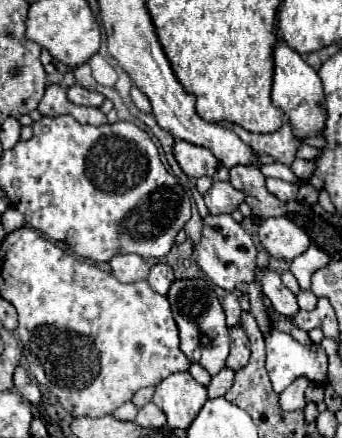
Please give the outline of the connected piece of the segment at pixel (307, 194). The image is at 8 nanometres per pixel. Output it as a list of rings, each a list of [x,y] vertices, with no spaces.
[[[306,184],[299,188],[297,200],[302,203],[313,205],[317,203],[318,196],[319,191],[316,188],[313,188],[312,185]]]

